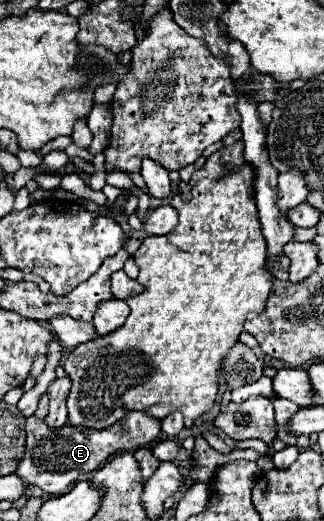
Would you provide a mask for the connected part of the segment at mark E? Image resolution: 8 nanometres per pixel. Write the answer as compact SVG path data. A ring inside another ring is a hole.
M126 412L124 420L104 428L104 430L88 430L84 426L72 426L70 422L58 428L58 434L52 434L56 428L50 428L46 420L38 420L30 416L26 420L26 450L24 458L18 464L16 476L20 476L26 484L42 488L46 494L64 494L76 482L88 478L94 470L100 468L110 456L116 452L130 452L162 436L160 428L162 420L148 416L146 412Z

